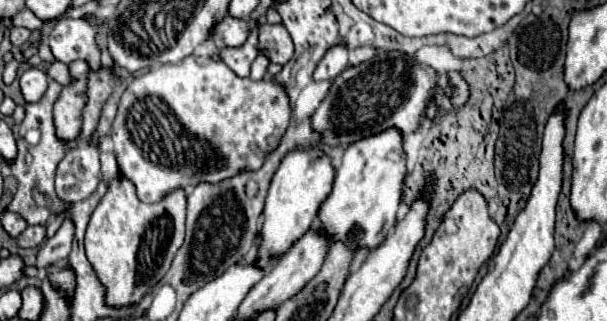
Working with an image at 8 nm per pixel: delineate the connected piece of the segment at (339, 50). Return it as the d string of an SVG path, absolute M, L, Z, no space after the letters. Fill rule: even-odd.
M344 44L332 46L332 50L328 50L328 54L324 54L324 58L318 62L318 68L314 72L314 80L318 82L318 80L338 76L348 66L346 54L348 54L348 48Z

